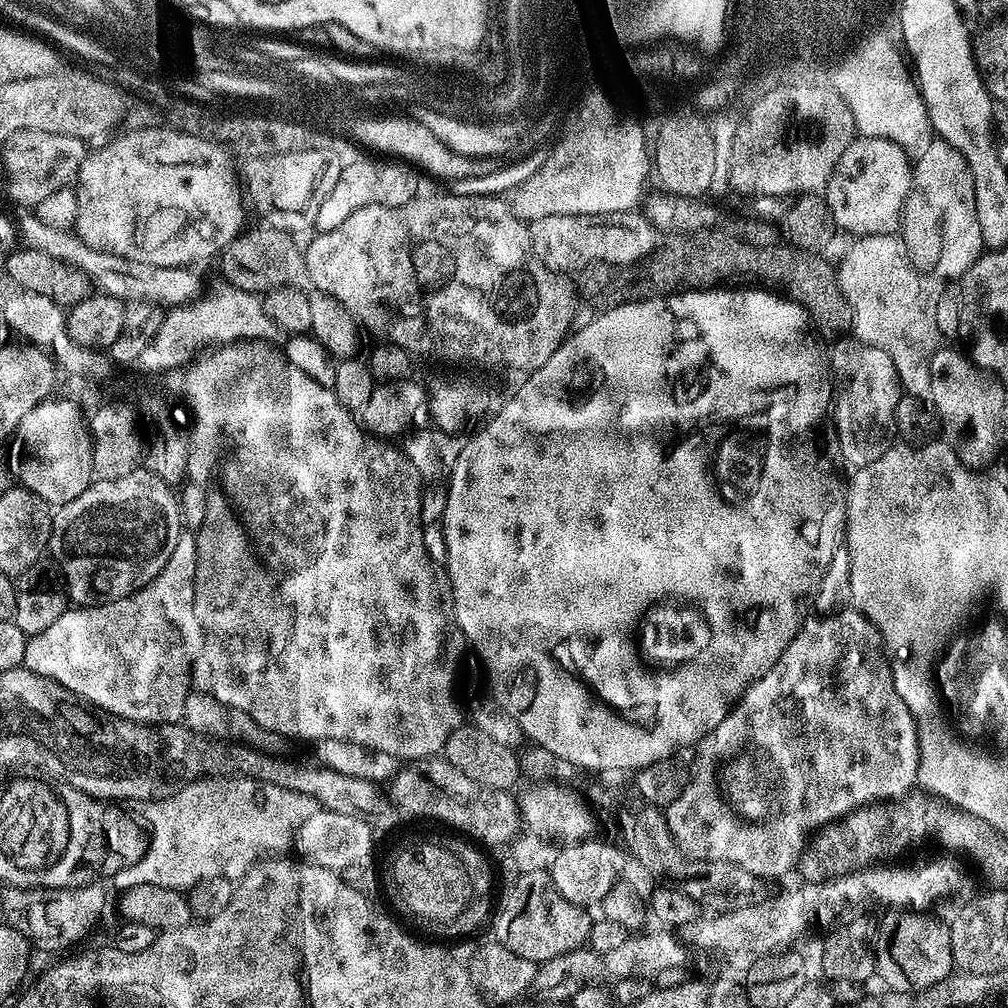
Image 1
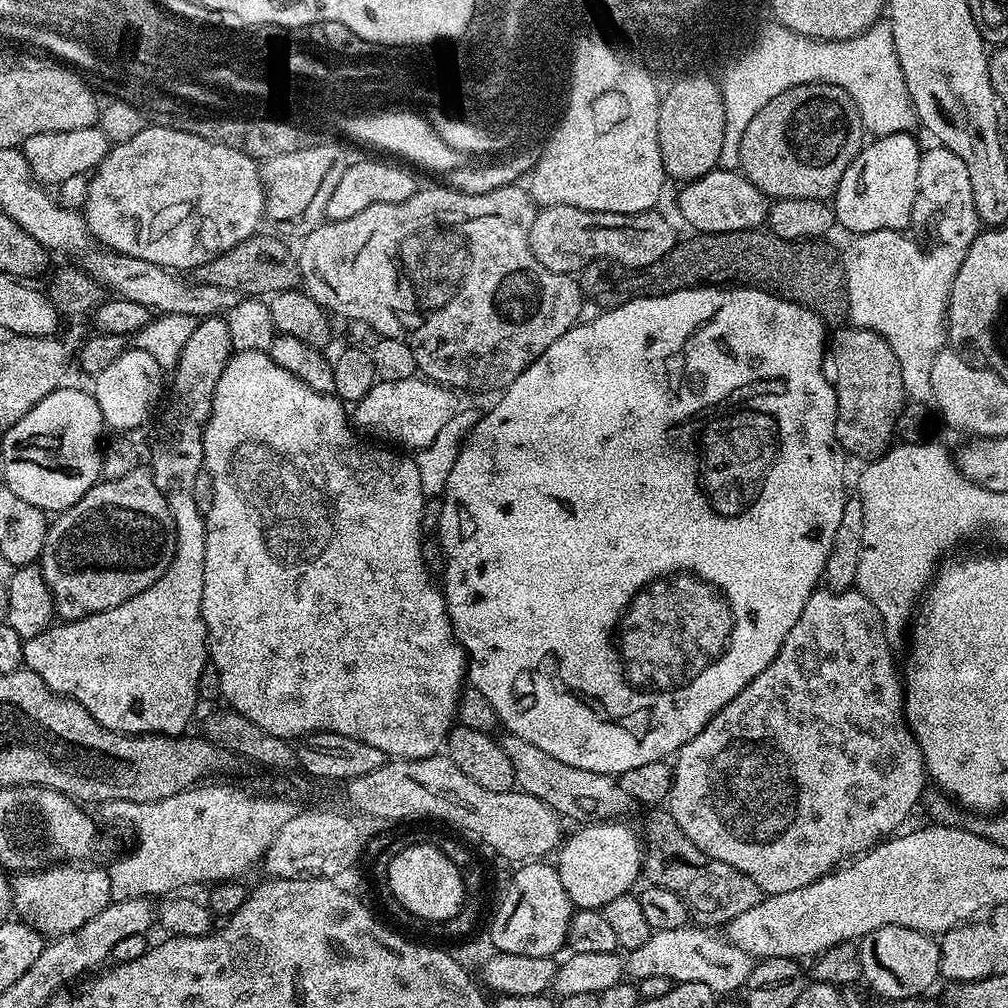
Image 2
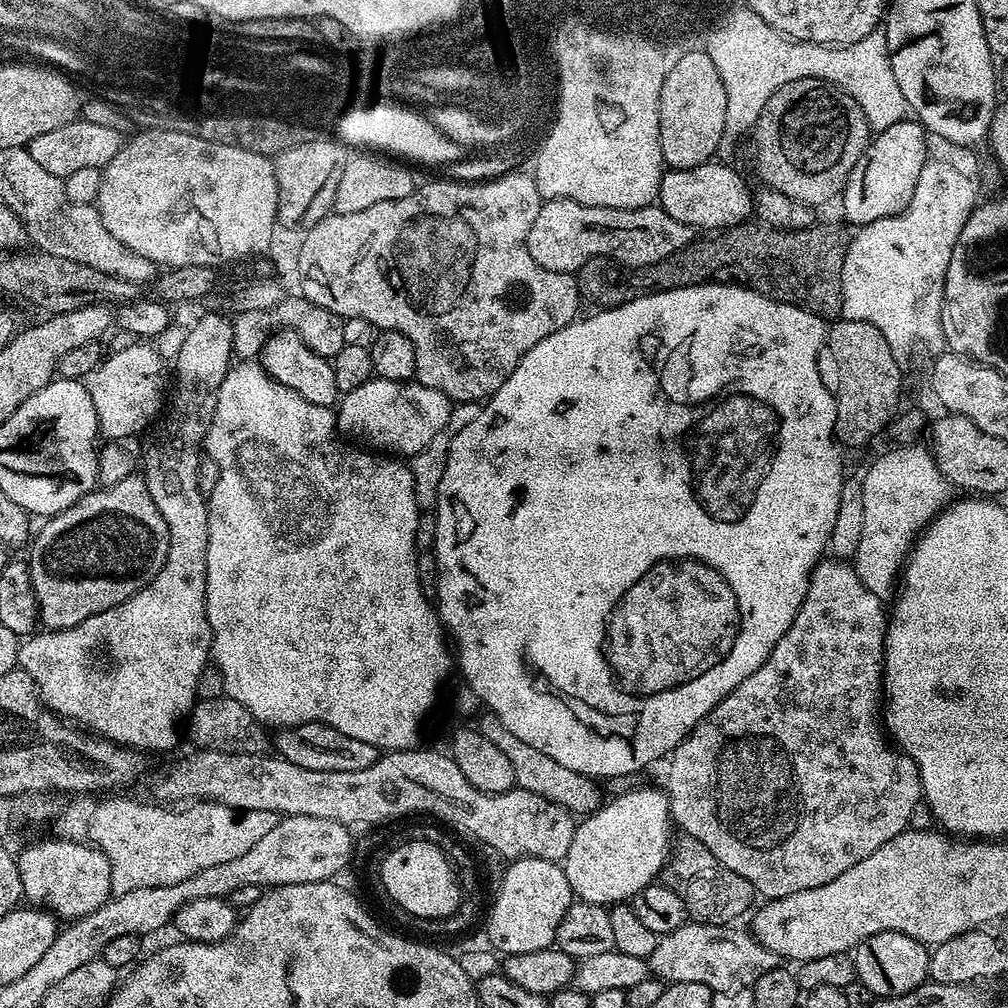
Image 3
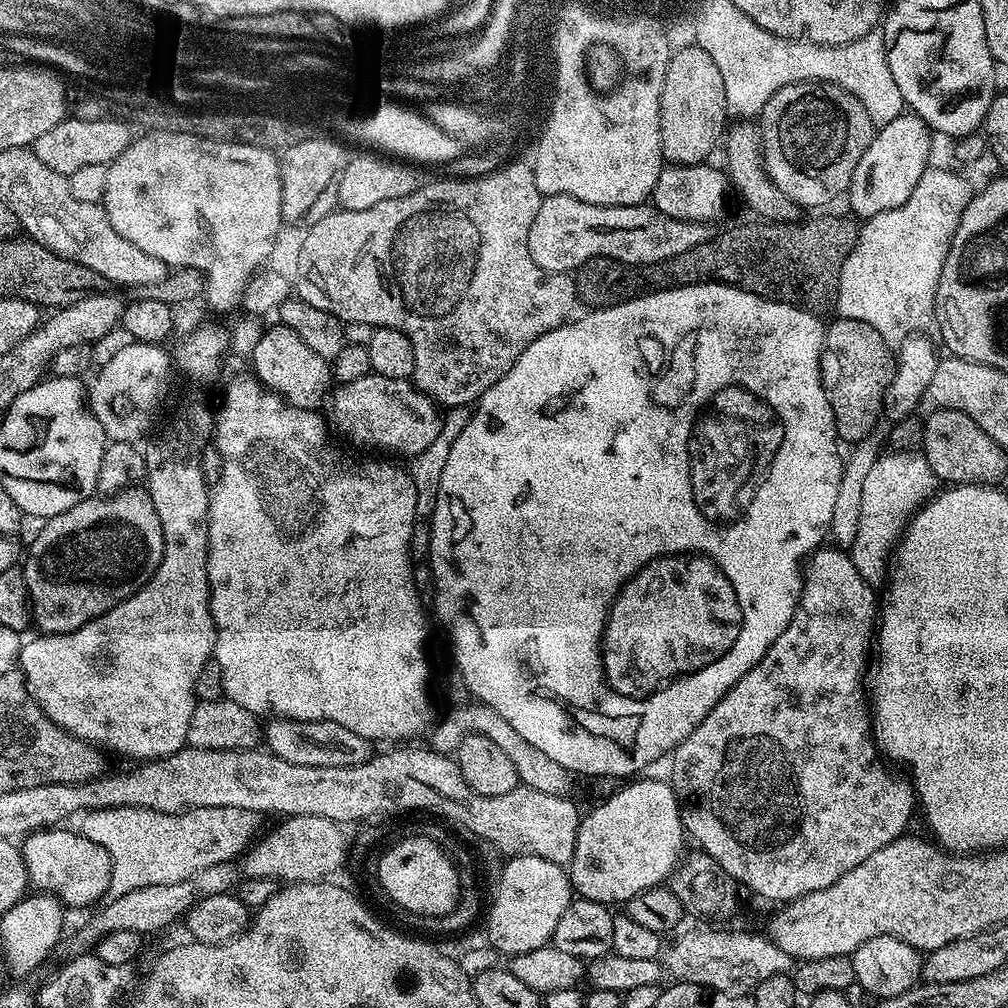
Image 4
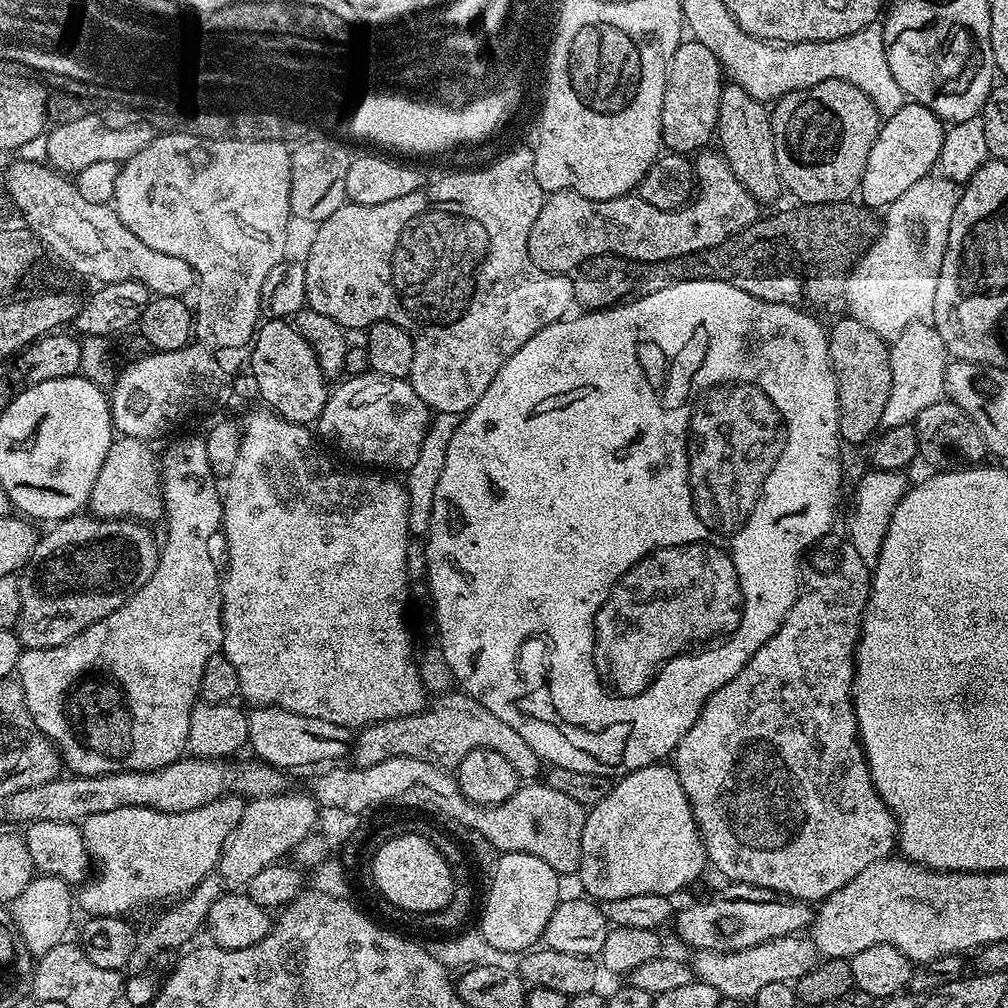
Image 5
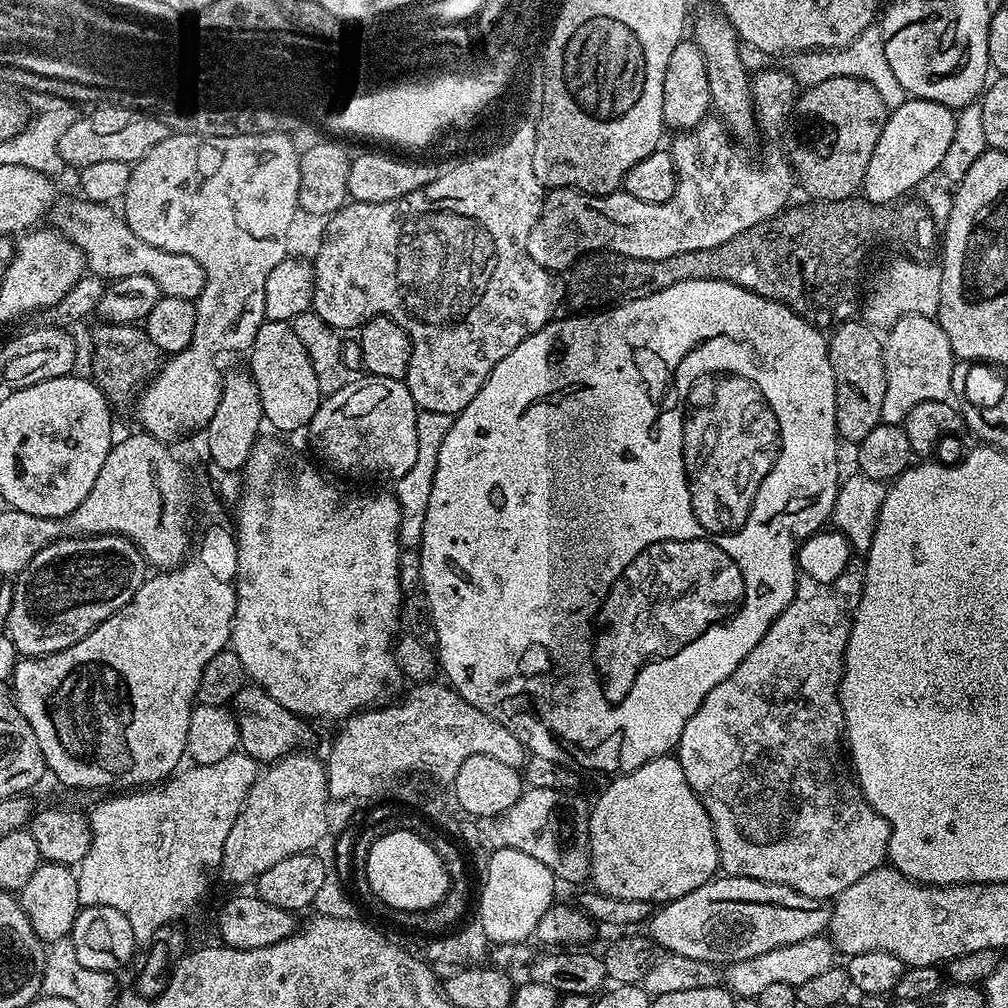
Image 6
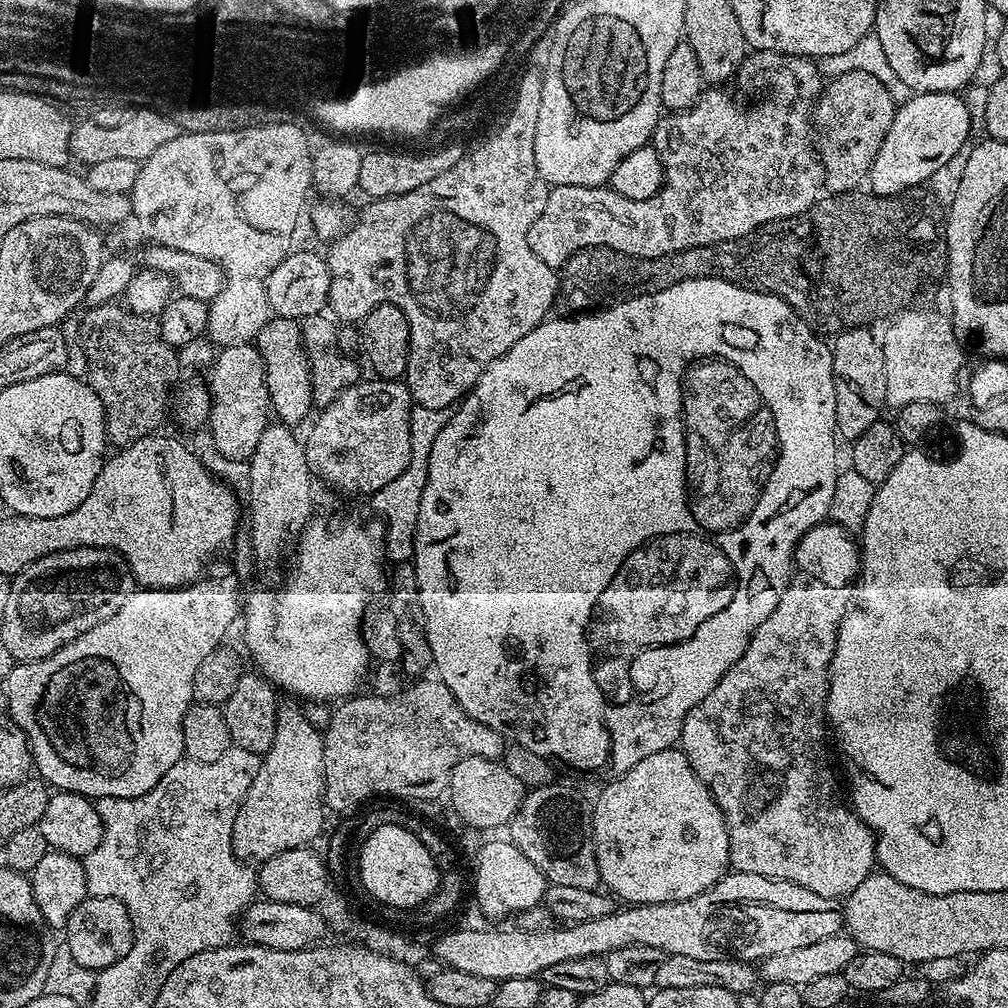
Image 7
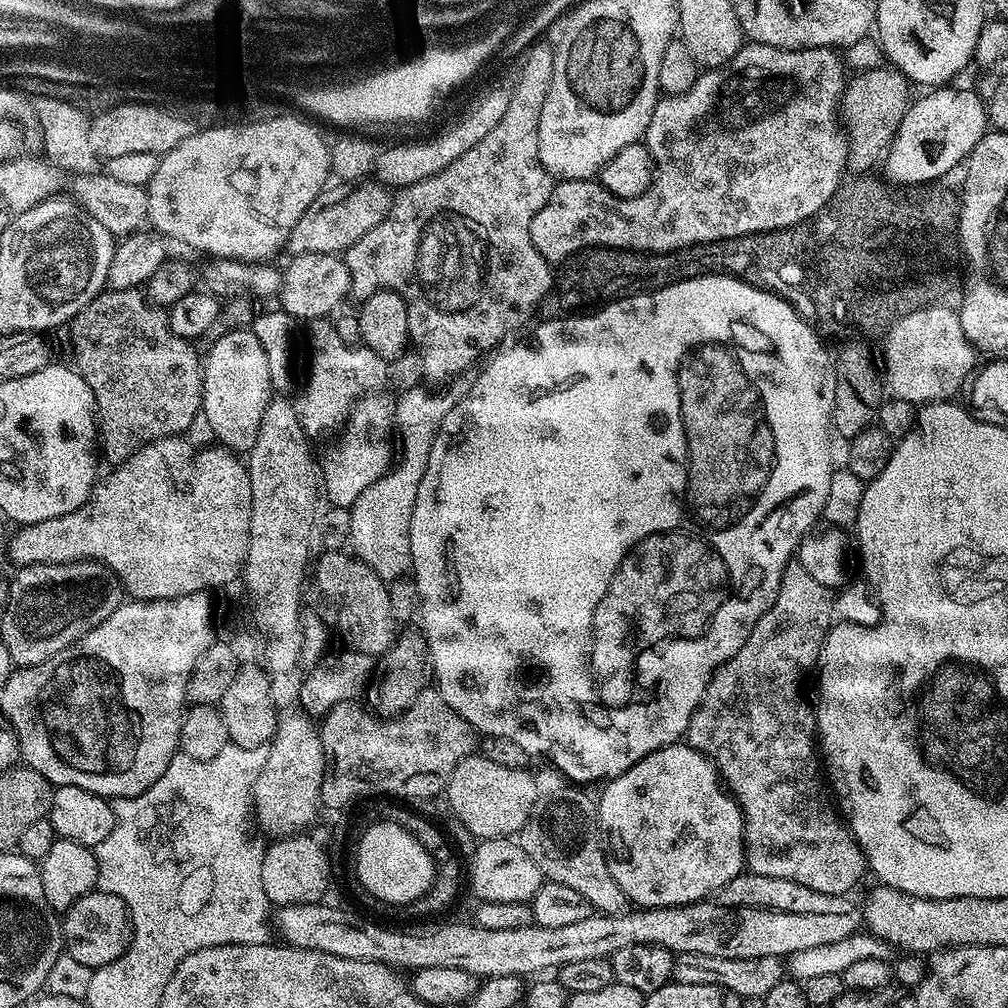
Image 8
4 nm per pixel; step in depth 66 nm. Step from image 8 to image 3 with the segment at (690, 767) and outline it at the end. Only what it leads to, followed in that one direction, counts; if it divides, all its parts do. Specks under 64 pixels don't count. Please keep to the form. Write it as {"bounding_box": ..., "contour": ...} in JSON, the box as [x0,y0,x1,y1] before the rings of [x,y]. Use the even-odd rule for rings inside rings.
{"bounding_box":[562,786,674,906],"contour":[[[641,786],[601,803],[597,812],[591,812],[577,823],[574,842],[570,842],[570,850],[562,862],[573,897],[605,906],[631,901],[633,896],[638,895],[647,884],[653,883],[663,873],[674,840],[672,832],[674,833],[672,810],[667,795],[661,789],[659,792],[656,788]]]}

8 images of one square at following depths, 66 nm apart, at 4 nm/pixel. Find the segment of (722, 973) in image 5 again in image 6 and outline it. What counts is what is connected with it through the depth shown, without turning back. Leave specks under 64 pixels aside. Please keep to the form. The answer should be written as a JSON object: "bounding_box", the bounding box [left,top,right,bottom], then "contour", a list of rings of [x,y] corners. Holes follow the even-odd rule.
{"bounding_box":[726,935,838,996],"contour":[[[827,935],[802,938],[802,942],[766,950],[766,954],[758,954],[754,958],[727,965],[726,984],[736,996],[757,996],[762,994],[762,990],[766,990],[766,986],[775,986],[777,982],[788,984],[795,989],[809,978],[834,967],[837,963],[836,956],[838,957],[838,949]]]}

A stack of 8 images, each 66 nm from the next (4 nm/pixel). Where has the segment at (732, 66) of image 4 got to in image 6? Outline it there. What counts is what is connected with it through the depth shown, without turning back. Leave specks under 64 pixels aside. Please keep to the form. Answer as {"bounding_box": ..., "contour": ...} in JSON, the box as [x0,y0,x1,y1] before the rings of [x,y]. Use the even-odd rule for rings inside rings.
{"bounding_box":[790,26,909,110],"contour":[[[878,26],[862,30],[862,34],[858,34],[858,38],[854,38],[854,42],[841,48],[822,48],[798,52],[791,57],[791,60],[790,71],[797,85],[800,86],[826,82],[826,78],[835,76],[858,78],[862,82],[870,82],[870,86],[874,86],[874,90],[878,90],[882,102],[890,110],[902,106],[905,100],[909,99],[908,91],[902,86],[902,82],[898,82],[898,77],[894,75],[894,70],[891,68],[889,60],[886,59],[884,32]]]}

